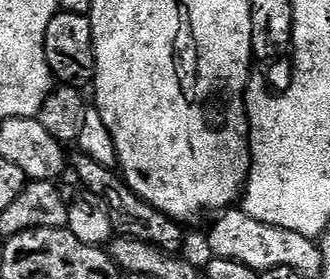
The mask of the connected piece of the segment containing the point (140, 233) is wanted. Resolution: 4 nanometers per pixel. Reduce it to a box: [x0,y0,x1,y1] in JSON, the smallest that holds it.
[69,152,183,254]

